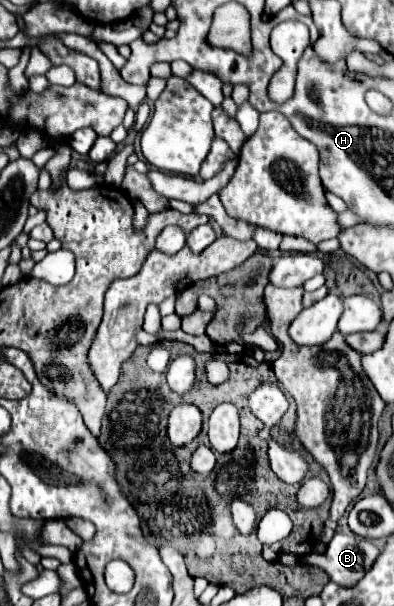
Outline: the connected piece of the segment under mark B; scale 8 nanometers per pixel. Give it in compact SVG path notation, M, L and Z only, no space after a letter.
M336 534L324 554L314 552L308 556L308 564L324 570L338 586L352 588L372 568L378 554L378 546L370 540L362 540L354 534Z

